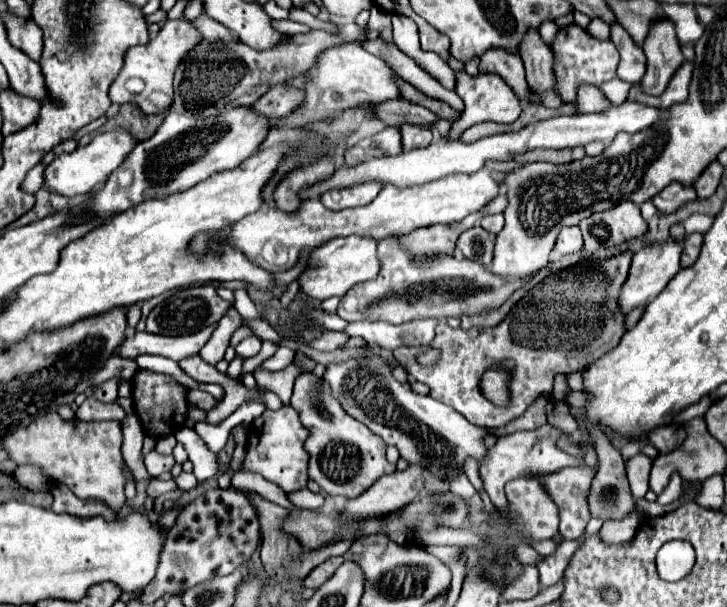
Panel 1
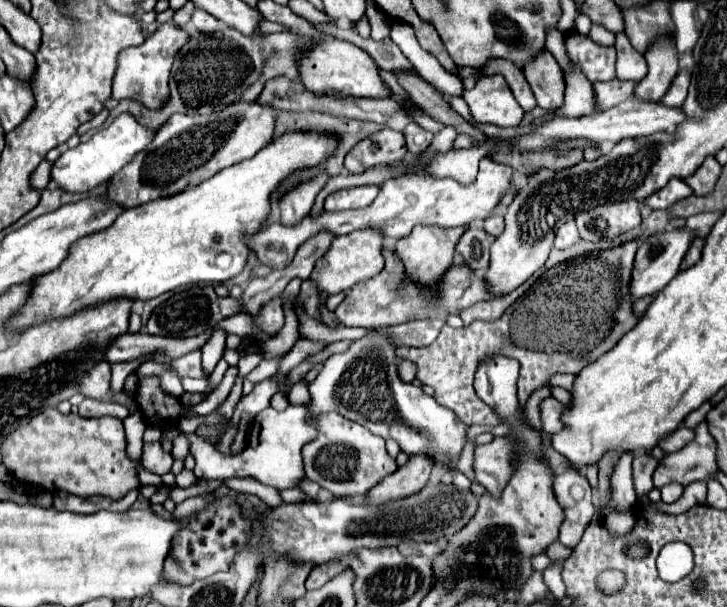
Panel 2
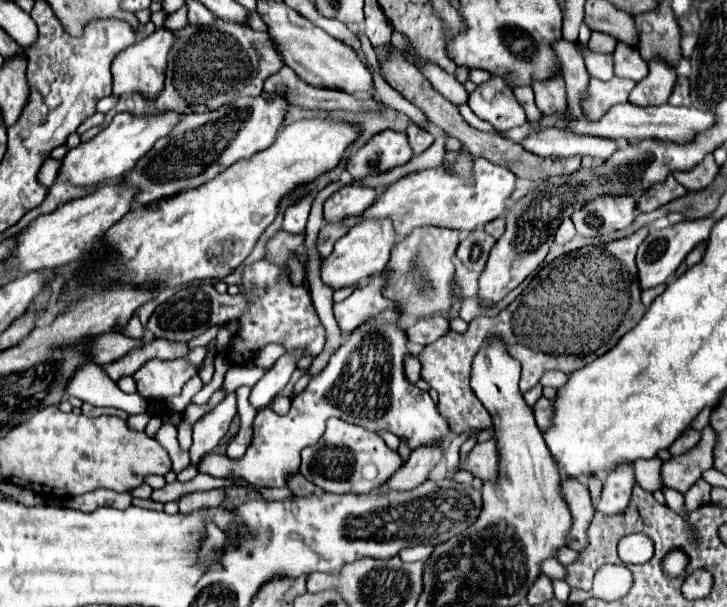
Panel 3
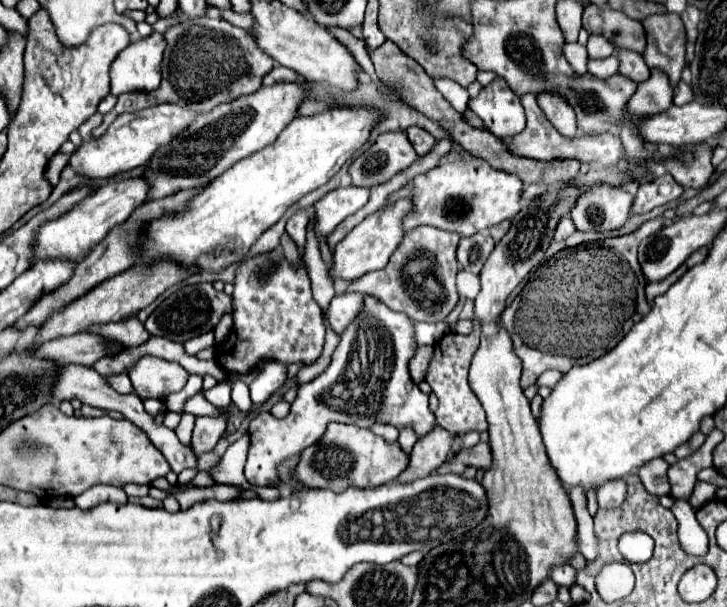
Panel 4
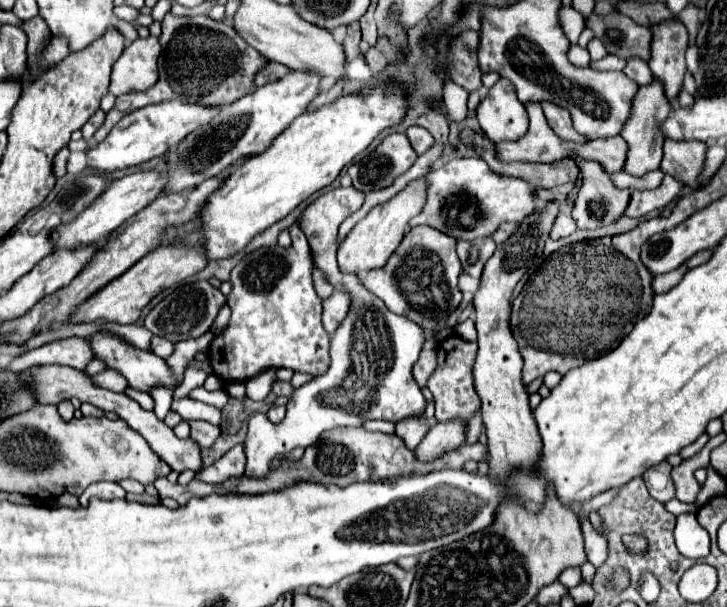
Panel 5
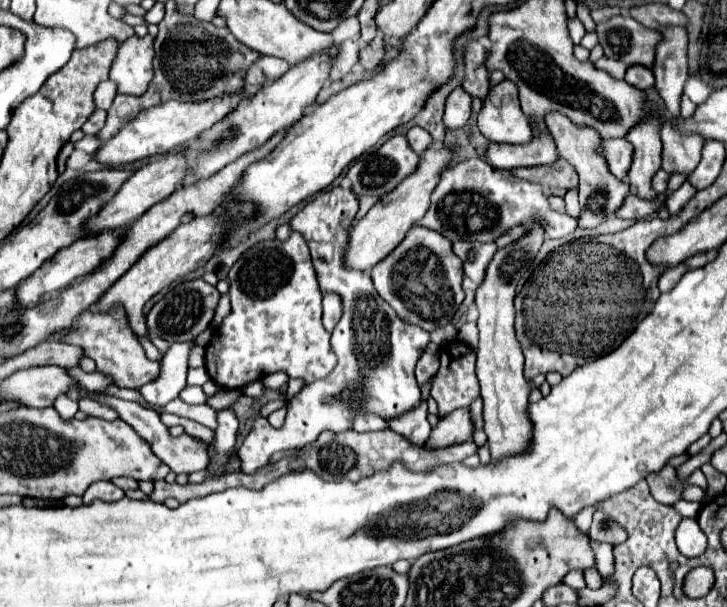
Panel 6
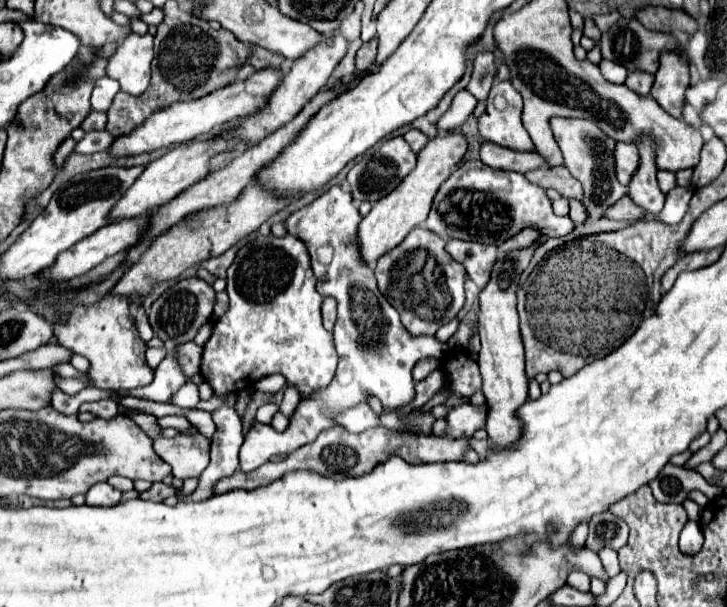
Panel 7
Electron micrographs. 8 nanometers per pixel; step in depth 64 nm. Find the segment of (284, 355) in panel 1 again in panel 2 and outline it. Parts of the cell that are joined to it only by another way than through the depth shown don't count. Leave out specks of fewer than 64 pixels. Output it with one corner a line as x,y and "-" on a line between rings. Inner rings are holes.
282,354
282,356
276,356
276,358
270,358
270,360
262,360
262,362
248,374
248,380
252,380
252,382
262,382
262,380
274,376
274,374
278,372
278,368
280,368
282,358
284,358
284,354

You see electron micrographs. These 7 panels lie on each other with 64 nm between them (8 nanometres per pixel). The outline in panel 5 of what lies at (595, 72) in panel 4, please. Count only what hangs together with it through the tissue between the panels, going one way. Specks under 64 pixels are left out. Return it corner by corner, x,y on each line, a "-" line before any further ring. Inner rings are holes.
606,56
606,58
602,58
602,60
598,60
598,62
590,62
590,66
594,68
594,70
600,70
600,72
604,72
604,70
616,70
616,72
620,72
622,68
626,66
626,60
620,60
620,56

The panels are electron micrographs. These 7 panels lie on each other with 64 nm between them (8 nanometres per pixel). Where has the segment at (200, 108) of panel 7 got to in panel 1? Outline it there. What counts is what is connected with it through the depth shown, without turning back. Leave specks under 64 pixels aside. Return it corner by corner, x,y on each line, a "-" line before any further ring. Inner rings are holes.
112,130
106,134
96,134
90,144
78,146
70,154
60,154
46,166
44,188
48,192
54,192
54,194
60,194
66,198
72,198
78,194
88,194
98,184
106,182
110,172
122,164
122,160
132,152
134,146
136,146
136,140
132,140
132,136
126,130

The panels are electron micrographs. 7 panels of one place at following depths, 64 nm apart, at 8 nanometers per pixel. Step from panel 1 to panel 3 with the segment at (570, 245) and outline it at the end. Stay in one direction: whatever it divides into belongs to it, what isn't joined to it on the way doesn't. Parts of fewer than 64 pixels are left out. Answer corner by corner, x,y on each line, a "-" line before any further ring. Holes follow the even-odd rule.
564,218
562,224
560,224
558,230
556,230
556,244
566,244
566,242
570,242
574,236
576,236
576,228
574,228
572,220
570,220
570,218

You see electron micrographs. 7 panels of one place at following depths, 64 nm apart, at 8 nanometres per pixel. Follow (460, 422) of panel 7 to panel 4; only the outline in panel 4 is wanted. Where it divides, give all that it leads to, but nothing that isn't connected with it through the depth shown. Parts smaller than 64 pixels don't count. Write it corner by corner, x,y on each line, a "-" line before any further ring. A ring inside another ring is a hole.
434,428
428,436
420,438
410,454
408,468
396,478
396,482
410,484
412,480
428,476
434,468
440,468
440,464
448,460
452,440
454,436
444,428

